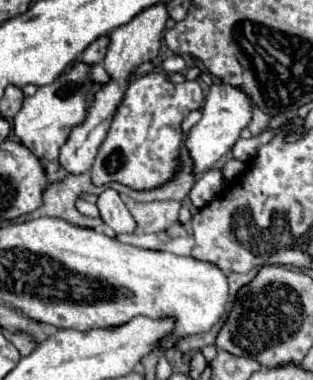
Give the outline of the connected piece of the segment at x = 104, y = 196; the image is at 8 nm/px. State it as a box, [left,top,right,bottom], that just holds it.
[96,189,136,233]

